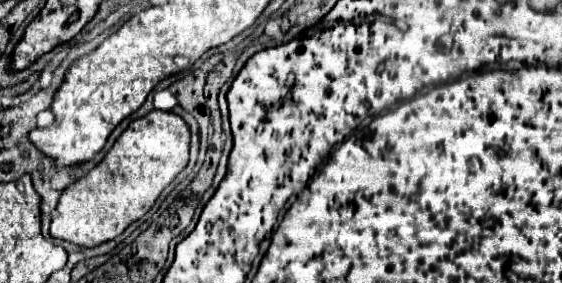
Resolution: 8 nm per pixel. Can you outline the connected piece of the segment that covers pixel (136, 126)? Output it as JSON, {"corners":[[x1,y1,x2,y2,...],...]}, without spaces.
{"corners":[[152,110,144,118,136,118,104,160,62,192,52,214,50,236,82,248,92,248,120,236,154,206,160,192,186,168,188,150,190,128,178,114]]}

